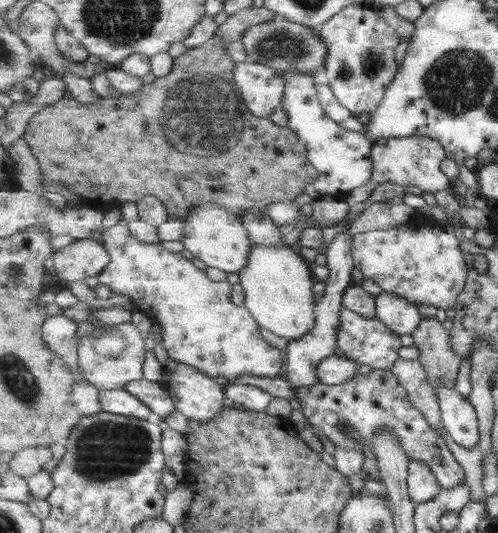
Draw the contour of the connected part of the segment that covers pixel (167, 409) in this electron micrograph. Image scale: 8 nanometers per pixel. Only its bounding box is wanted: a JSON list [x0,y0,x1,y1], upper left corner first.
[124,378,177,421]

